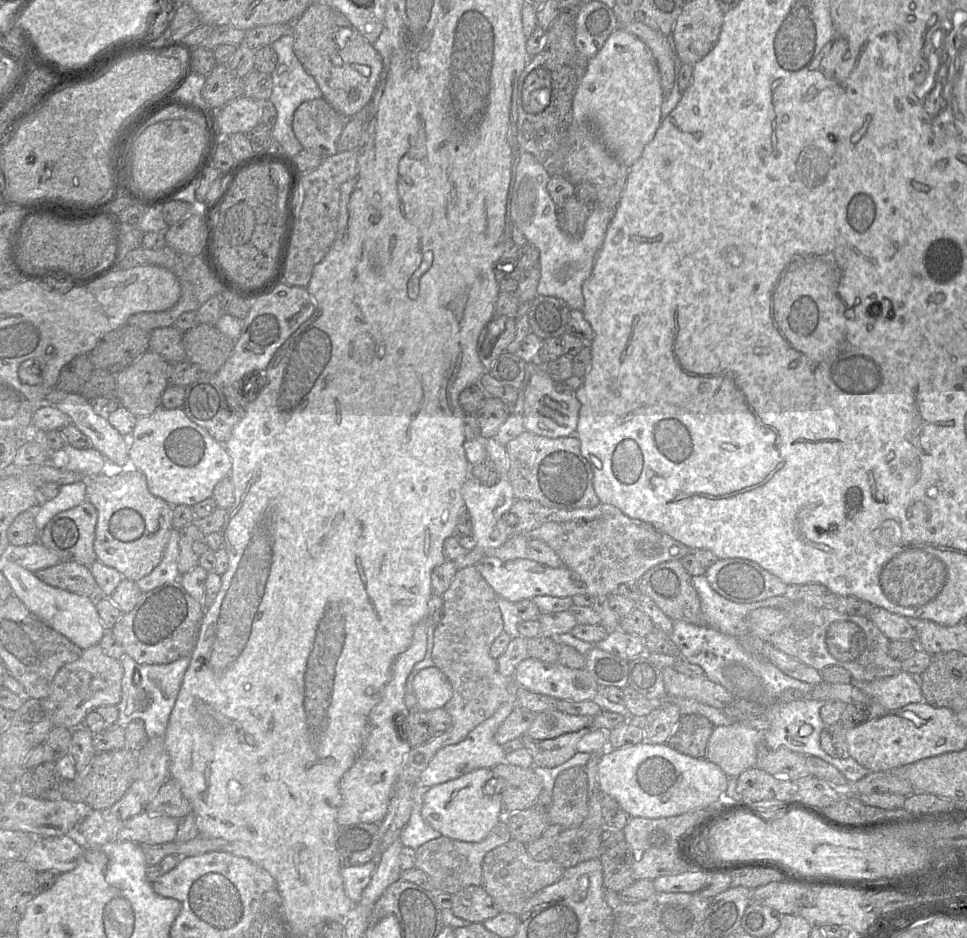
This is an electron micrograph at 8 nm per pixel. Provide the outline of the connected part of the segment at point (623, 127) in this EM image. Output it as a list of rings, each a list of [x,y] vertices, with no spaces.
[[[624,28],[615,30],[601,50],[587,60],[586,72],[573,100],[573,123],[592,122],[607,150],[631,167],[661,124],[664,94],[656,61],[649,48]]]

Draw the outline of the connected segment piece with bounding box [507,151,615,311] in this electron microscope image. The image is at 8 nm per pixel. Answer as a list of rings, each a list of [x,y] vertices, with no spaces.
[[[522,152],[517,165],[513,186],[509,191],[507,200],[507,221],[511,235],[511,229],[516,227],[526,237],[526,239],[539,250],[540,280],[537,288],[538,295],[553,296],[563,300],[570,309],[582,310],[584,307],[584,297],[582,286],[591,276],[598,252],[604,241],[608,227],[614,217],[615,210],[595,208],[593,209],[585,223],[581,237],[574,239],[569,237],[559,226],[557,220],[557,206],[551,199],[547,185],[551,176],[548,174],[544,164],[538,161],[532,154]]]

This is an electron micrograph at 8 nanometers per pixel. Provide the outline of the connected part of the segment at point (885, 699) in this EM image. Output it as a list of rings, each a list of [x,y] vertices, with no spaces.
[[[905,671],[873,682],[852,679],[850,684],[868,696],[870,718],[924,701],[918,678]]]

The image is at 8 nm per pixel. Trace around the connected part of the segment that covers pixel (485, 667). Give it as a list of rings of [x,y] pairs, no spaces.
[[[468,566],[456,571],[442,599],[443,614],[433,632],[432,659],[452,686],[451,699],[444,706],[451,716],[452,725],[447,731],[412,748],[407,755],[399,770],[397,782],[416,786],[420,785],[421,773],[440,749],[464,740],[477,725],[493,716],[502,704],[513,702],[516,705],[510,678],[499,672],[496,659],[490,655],[492,643],[504,632],[497,596],[491,586],[475,566]]]

